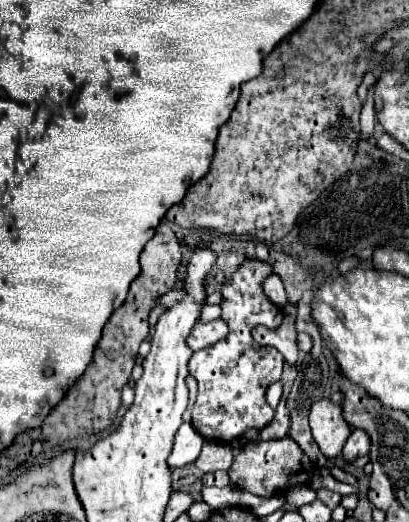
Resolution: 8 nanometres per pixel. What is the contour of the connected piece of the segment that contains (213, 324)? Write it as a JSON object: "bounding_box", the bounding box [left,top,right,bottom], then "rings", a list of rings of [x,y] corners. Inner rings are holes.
{"bounding_box":[189,319,229,351],"rings":[[[215,319],[209,323],[197,323],[189,335],[189,347],[193,351],[199,351],[203,347],[209,347],[213,343],[217,343],[219,339],[225,339],[229,333],[229,327],[223,319]]]}

